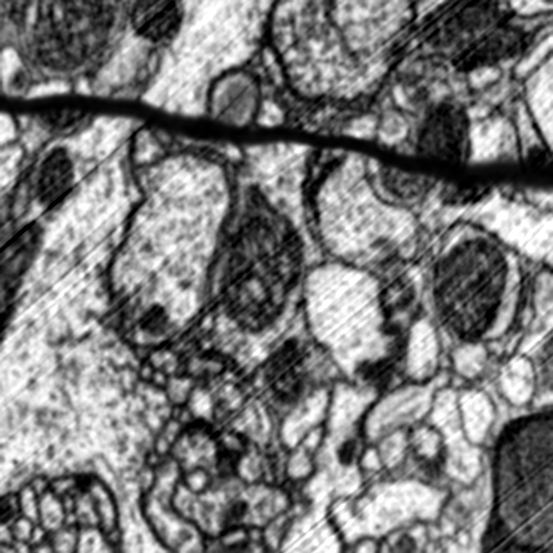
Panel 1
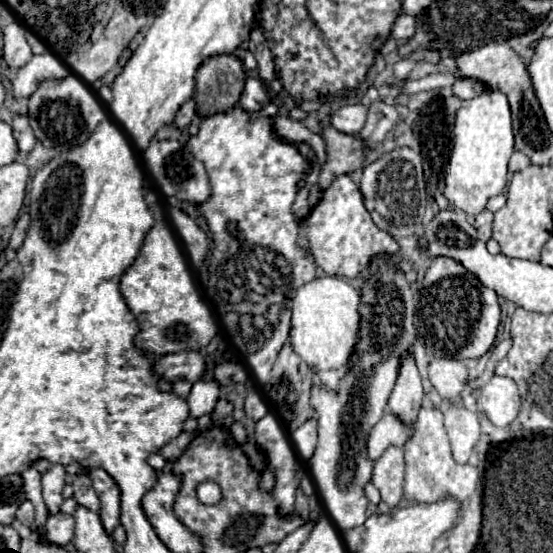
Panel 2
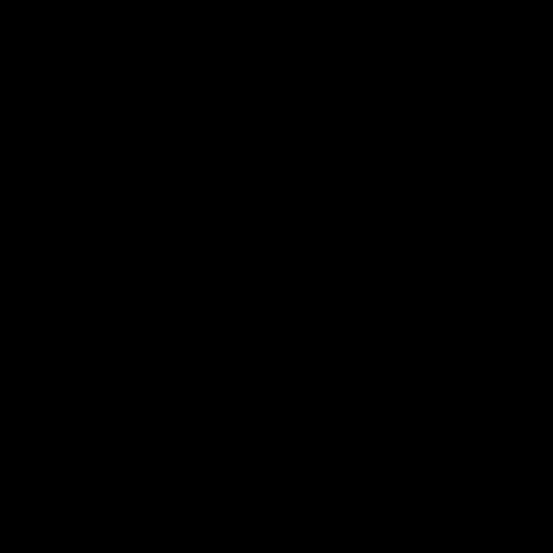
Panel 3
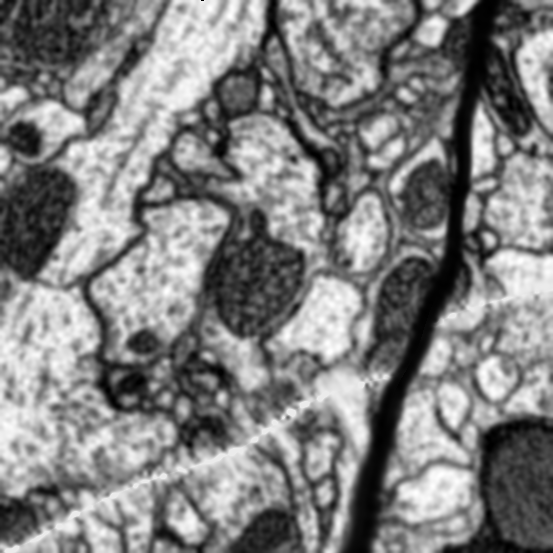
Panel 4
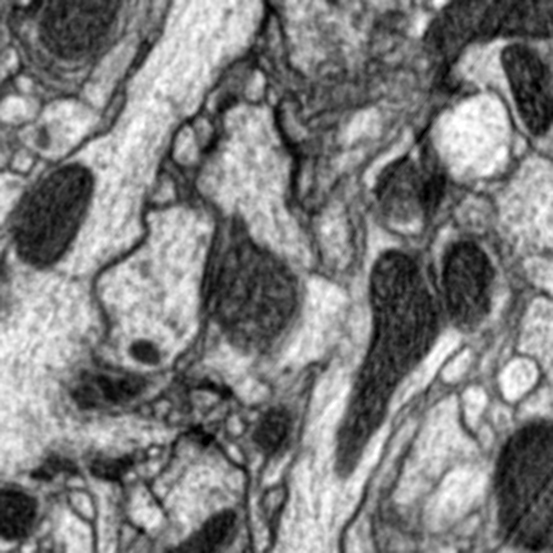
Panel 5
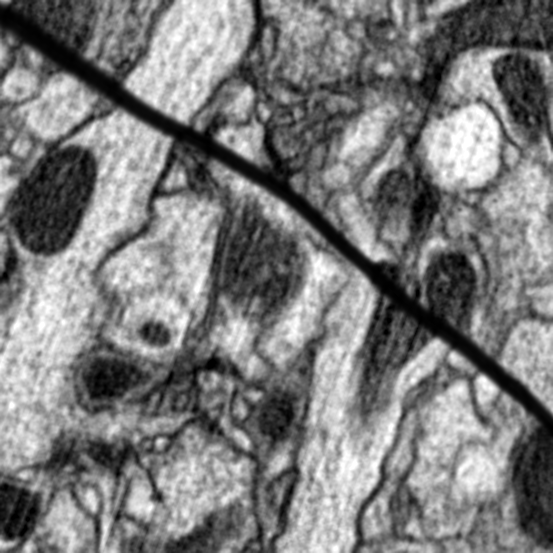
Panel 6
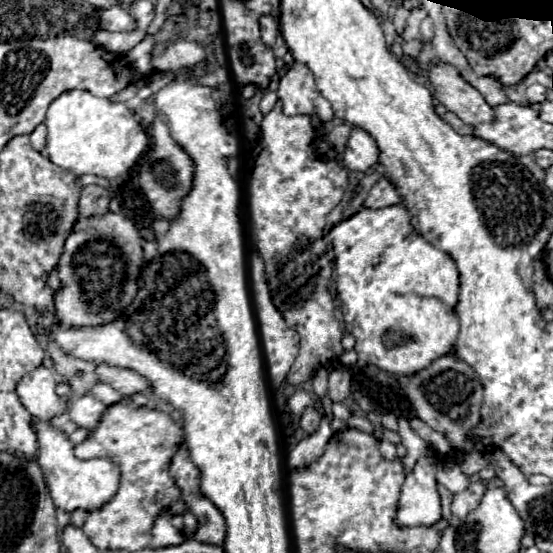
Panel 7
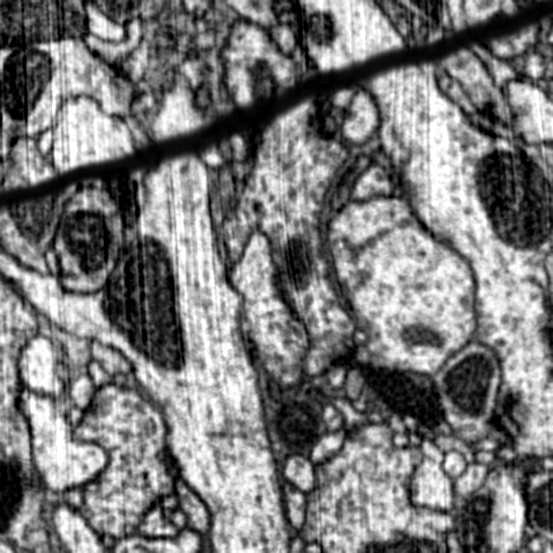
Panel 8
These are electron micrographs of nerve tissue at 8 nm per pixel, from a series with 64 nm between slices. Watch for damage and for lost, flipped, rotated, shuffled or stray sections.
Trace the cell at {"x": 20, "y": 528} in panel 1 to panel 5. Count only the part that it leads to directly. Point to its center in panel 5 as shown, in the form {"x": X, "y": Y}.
{"x": 30, "y": 548}

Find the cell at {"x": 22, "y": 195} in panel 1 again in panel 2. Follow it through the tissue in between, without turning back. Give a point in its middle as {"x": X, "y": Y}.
{"x": 18, "y": 237}

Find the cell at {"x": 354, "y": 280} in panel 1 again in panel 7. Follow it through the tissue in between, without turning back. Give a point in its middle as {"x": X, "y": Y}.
{"x": 277, "y": 348}

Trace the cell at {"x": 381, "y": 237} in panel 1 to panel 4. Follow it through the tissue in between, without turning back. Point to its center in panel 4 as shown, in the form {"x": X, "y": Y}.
{"x": 363, "y": 233}

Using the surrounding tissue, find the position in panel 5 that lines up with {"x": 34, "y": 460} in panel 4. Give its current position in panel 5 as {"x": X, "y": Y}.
{"x": 29, "y": 447}

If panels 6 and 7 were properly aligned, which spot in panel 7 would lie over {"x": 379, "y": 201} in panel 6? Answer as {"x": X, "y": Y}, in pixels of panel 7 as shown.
{"x": 180, "y": 187}

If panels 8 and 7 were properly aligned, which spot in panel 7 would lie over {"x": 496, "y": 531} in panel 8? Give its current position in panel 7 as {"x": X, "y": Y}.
{"x": 496, "y": 545}

